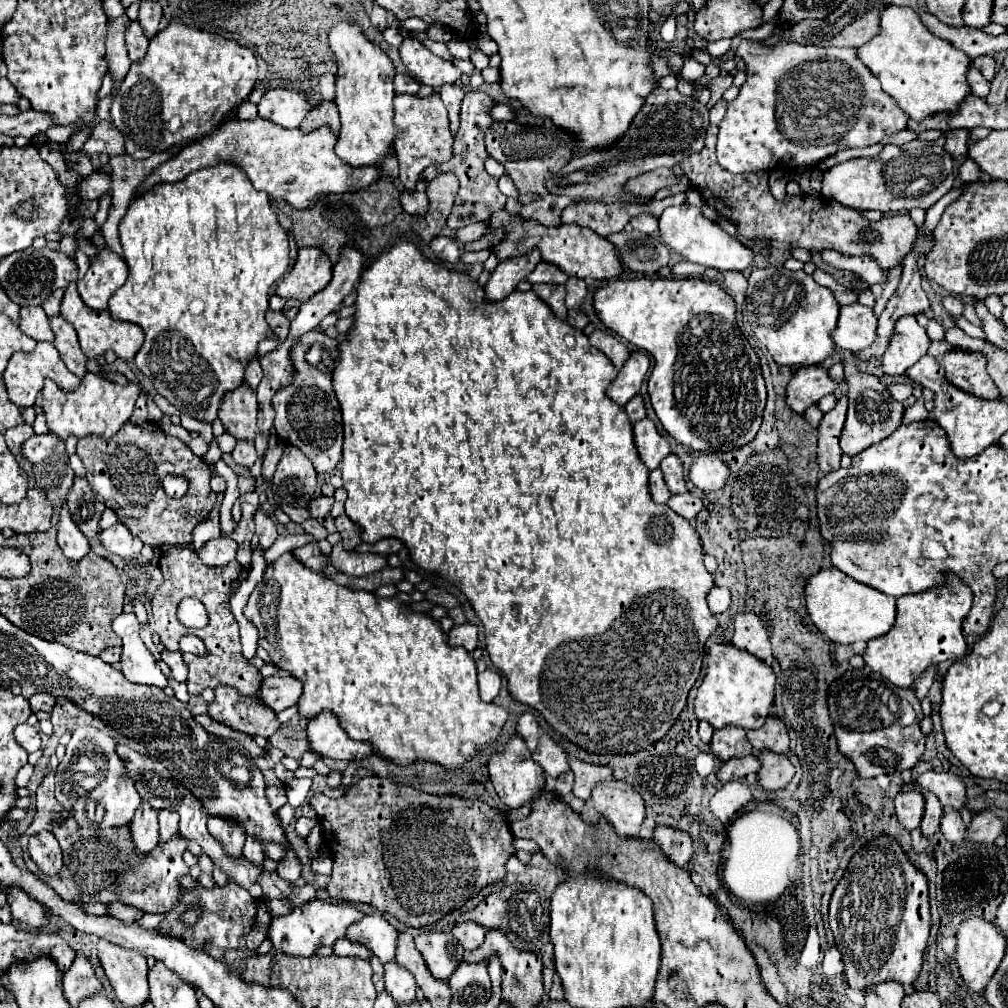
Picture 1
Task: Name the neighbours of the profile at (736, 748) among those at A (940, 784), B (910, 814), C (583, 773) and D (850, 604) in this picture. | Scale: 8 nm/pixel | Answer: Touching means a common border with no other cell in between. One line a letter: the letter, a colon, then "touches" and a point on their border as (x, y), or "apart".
A: apart
B: apart
C: apart
D: apart

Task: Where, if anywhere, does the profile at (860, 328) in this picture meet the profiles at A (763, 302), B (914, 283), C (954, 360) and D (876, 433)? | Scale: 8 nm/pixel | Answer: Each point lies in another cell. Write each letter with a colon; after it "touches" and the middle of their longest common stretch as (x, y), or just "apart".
A: touches (834, 329)
B: touches (875, 338)
C: apart
D: touches (847, 351)

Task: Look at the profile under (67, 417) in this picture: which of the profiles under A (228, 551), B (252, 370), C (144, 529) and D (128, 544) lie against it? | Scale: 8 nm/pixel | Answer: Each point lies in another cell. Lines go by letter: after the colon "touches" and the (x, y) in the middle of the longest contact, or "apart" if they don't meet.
A: apart
B: apart
C: touches (109, 438)
D: apart

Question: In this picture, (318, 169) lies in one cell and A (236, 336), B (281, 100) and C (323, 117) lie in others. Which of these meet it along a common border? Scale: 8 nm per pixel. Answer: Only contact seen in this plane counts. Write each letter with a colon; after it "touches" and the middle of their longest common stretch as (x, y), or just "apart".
A: touches (208, 167)
B: touches (277, 124)
C: touches (318, 128)

